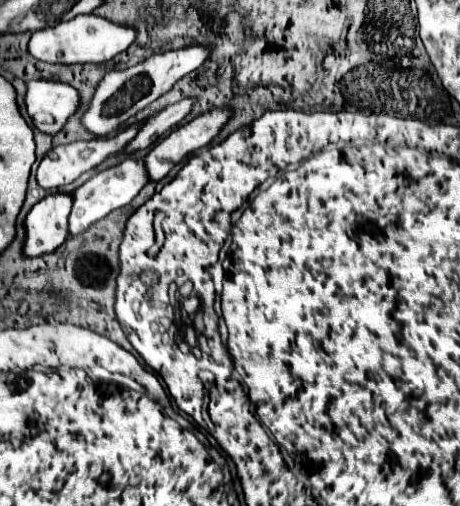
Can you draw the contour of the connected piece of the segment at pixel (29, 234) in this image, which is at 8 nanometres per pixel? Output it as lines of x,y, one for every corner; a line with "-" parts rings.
56,192
34,204
24,220
24,256
38,258
54,252
66,240
66,222
72,208
72,196

